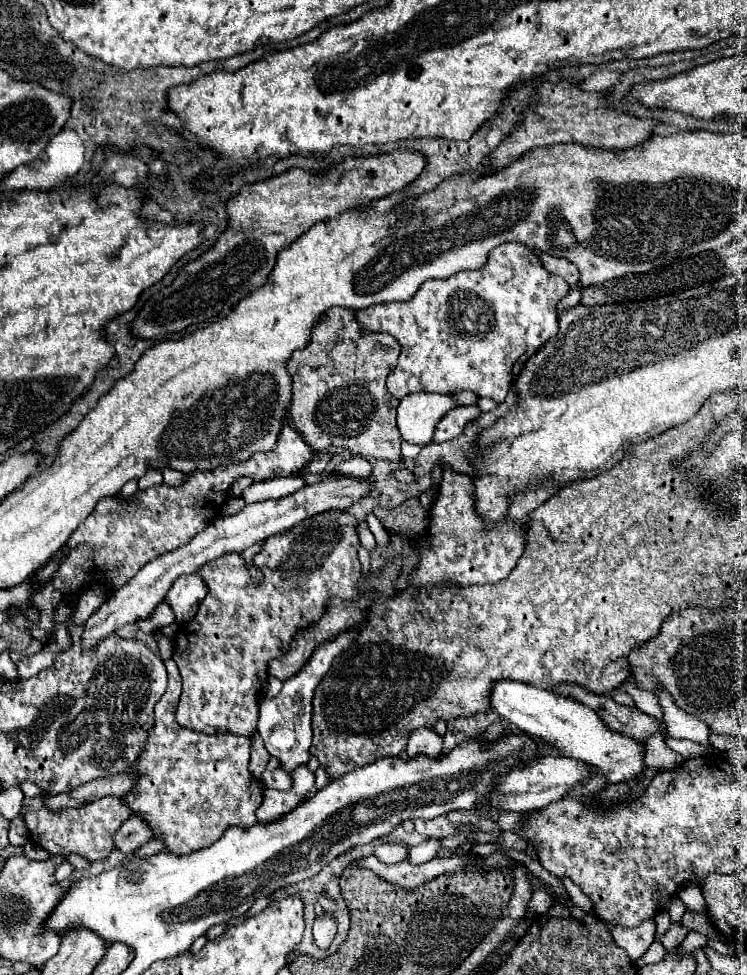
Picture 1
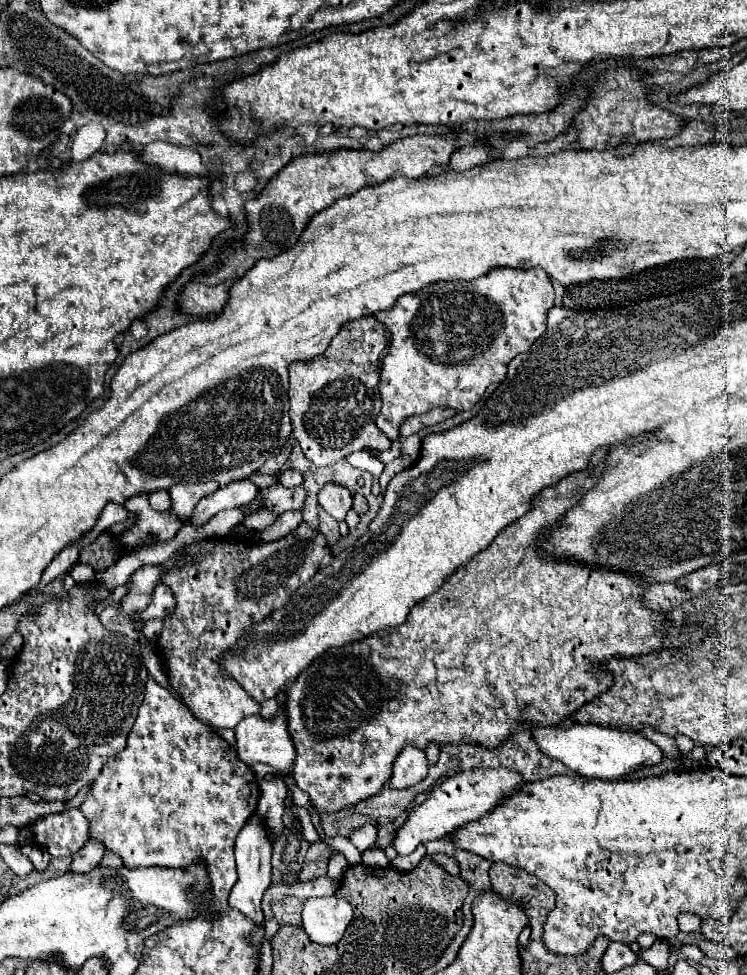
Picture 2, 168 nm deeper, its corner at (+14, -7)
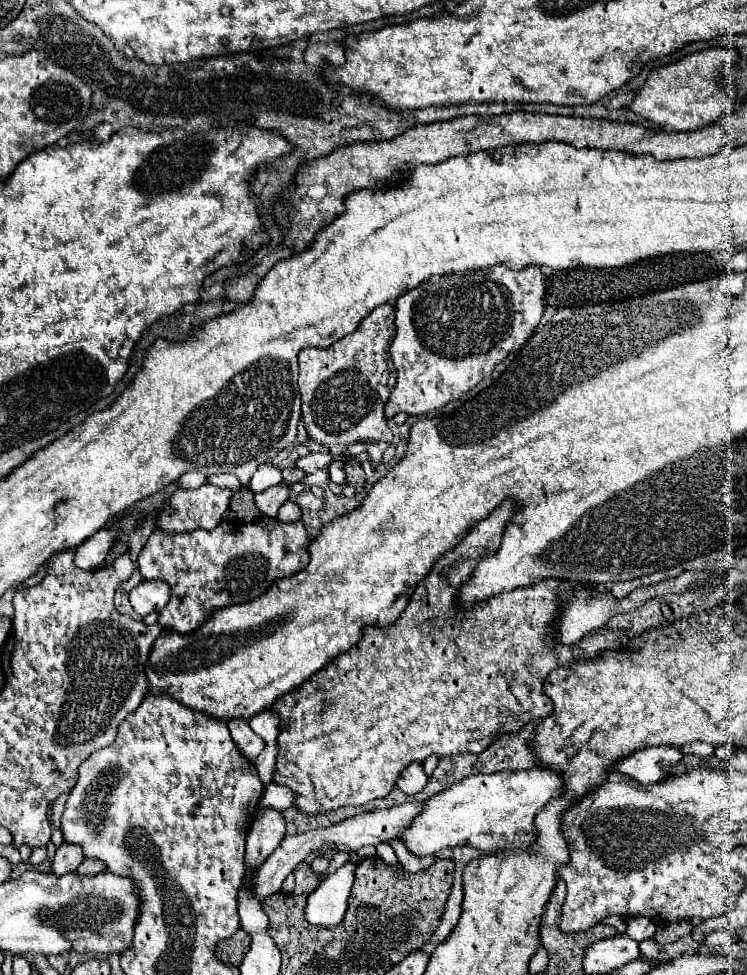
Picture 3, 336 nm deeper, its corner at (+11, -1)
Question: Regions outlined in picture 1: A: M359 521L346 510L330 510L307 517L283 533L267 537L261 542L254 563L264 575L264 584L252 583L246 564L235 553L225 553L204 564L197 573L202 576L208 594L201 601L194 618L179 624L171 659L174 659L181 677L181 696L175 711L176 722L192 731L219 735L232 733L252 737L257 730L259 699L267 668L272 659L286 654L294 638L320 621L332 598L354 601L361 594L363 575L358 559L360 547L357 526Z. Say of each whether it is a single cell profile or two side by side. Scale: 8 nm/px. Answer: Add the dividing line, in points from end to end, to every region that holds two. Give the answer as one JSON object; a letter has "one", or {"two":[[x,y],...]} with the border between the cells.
{"A":"one"}

